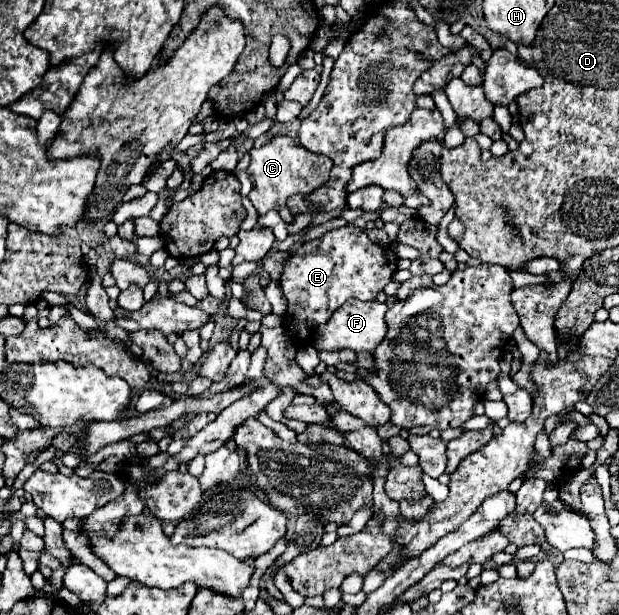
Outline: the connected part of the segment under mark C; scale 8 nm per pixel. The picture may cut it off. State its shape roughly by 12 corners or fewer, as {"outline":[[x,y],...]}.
{"outline":[[290,136],[248,150],[248,198],[280,210],[330,178],[332,160]]}

